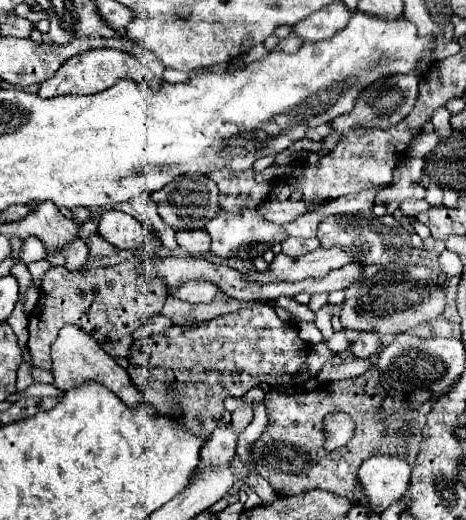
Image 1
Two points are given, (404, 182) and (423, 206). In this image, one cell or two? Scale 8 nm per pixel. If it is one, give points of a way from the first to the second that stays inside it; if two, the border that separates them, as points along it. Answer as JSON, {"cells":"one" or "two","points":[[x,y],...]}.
{"cells":"two","points":[[400,209],[402,201],[404,199],[407,199],[408,197],[415,197],[416,199],[425,199]]}

